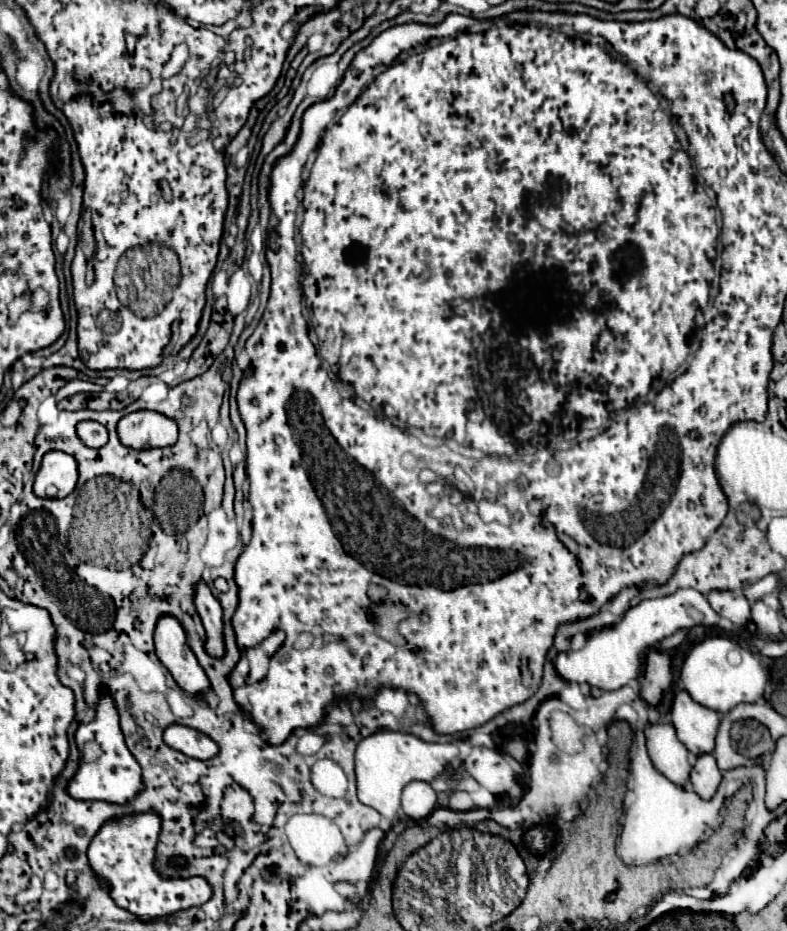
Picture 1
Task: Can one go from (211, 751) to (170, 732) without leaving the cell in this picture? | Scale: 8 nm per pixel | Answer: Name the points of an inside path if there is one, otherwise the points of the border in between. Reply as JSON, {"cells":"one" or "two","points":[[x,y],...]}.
{"cells":"one","points":[[200,754],[192,740]]}

